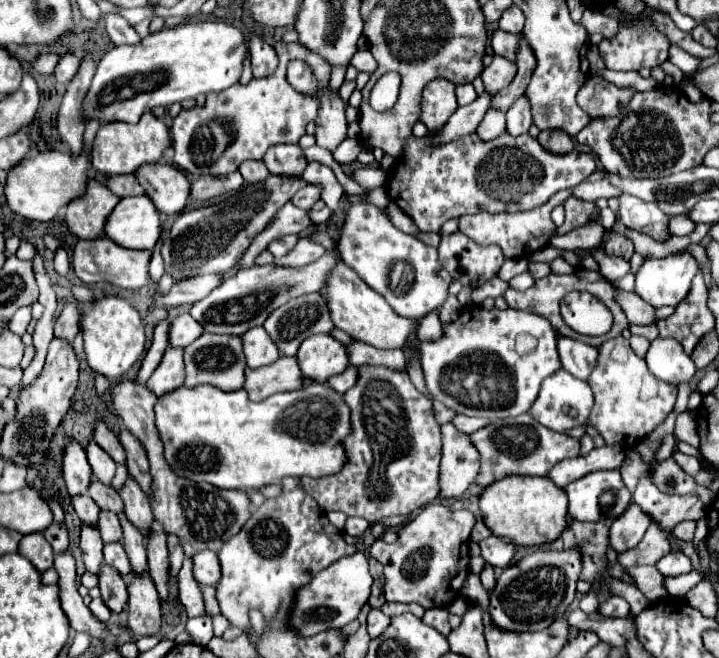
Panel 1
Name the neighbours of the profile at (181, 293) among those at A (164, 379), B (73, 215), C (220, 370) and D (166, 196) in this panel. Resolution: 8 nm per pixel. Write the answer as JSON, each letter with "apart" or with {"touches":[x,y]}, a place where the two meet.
{"A":"apart","B":"apart","C":"apart","D":"apart"}

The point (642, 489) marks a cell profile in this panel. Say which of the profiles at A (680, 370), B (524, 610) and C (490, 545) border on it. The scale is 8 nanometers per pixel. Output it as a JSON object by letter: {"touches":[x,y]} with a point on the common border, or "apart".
{"A":"apart","B":"apart","C":"apart"}

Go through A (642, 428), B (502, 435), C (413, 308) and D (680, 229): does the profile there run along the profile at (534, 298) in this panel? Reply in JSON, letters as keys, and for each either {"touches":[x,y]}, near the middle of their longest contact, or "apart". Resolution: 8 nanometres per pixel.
{"A":{"touches":[608,339]},"B":"apart","C":"apart","D":"apart"}

